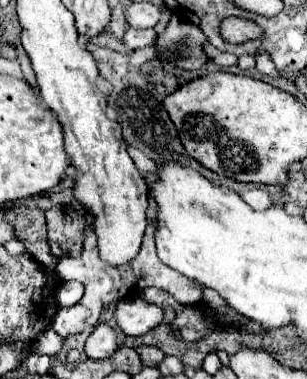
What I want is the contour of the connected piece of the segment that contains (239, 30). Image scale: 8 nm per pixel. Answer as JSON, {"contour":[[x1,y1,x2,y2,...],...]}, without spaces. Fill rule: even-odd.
{"contour":[[227,17,221,23,221,35,229,43,243,43,249,39,257,39,263,35,257,23,241,17]]}

